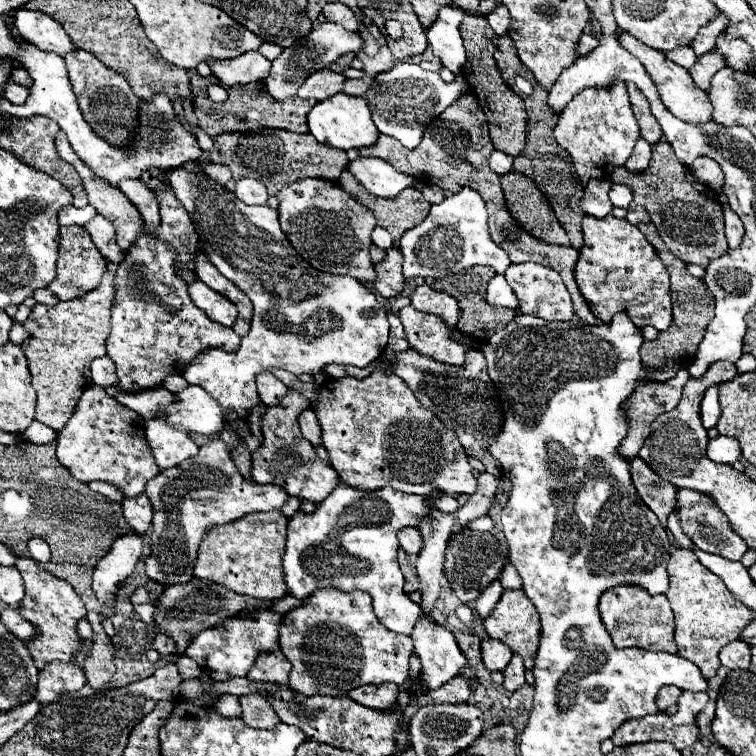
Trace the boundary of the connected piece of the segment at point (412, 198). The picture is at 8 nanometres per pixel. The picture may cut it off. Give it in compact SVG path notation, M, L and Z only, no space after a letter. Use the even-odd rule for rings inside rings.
M348 170L342 172L338 182L350 196L374 212L378 226L384 226L394 242L398 242L406 230L414 228L420 224L420 220L424 220L424 216L428 216L430 204L416 188L408 188L394 198L378 198L370 194L360 182L356 182Z

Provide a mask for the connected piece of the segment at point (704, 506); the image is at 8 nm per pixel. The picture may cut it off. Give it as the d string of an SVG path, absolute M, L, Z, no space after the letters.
M690 488L678 490L678 516L680 516L684 534L704 552L718 554L728 560L740 560L744 556L744 552L748 550L746 542L730 528L726 514L716 506L716 502L708 494L702 494L702 492L690 490Z

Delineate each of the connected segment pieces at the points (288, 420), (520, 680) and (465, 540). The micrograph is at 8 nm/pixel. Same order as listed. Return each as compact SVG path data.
M288 388L280 404L268 406L268 412L264 412L264 422L262 422L264 440L260 448L252 454L250 476L254 482L276 484L284 488L290 496L320 504L340 484L340 478L330 464L324 464L316 456L314 446L308 440L304 440L298 428L298 414L308 406L310 402L296 388Z
M512 656L508 668L504 670L504 688L508 692L516 692L524 686L524 660L520 660L520 656Z
M462 530L454 534L446 548L446 562L444 562L446 576L448 576L452 590L462 602L476 600L494 580L500 578L504 564L508 564L508 552L504 558L500 542L494 538L472 538L470 530Z

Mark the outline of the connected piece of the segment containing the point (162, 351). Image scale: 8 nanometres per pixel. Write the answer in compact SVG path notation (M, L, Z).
M122 180L118 188L134 202L144 216L146 230L138 242L124 254L116 276L116 298L112 306L112 334L106 340L108 356L116 364L120 378L118 388L106 388L110 396L118 392L140 392L146 388L162 386L170 374L180 374L190 360L204 348L222 348L234 352L240 348L242 338L226 326L220 326L196 308L188 296L188 284L184 284L174 270L176 252L160 240L152 238L154 228L160 224L158 202L154 192L142 180Z

